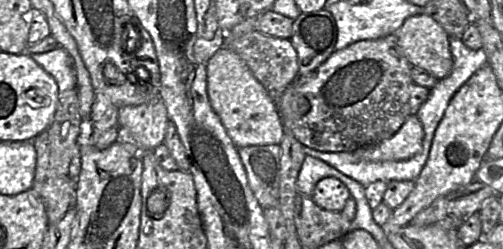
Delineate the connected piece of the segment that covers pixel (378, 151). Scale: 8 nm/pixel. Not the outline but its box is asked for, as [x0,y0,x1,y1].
[353,114,424,161]

